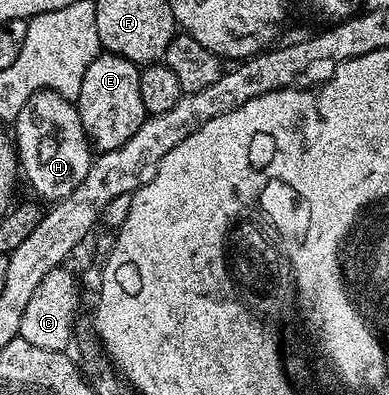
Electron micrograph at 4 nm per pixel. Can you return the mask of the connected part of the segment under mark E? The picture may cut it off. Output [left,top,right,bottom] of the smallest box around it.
[75,51,147,154]

